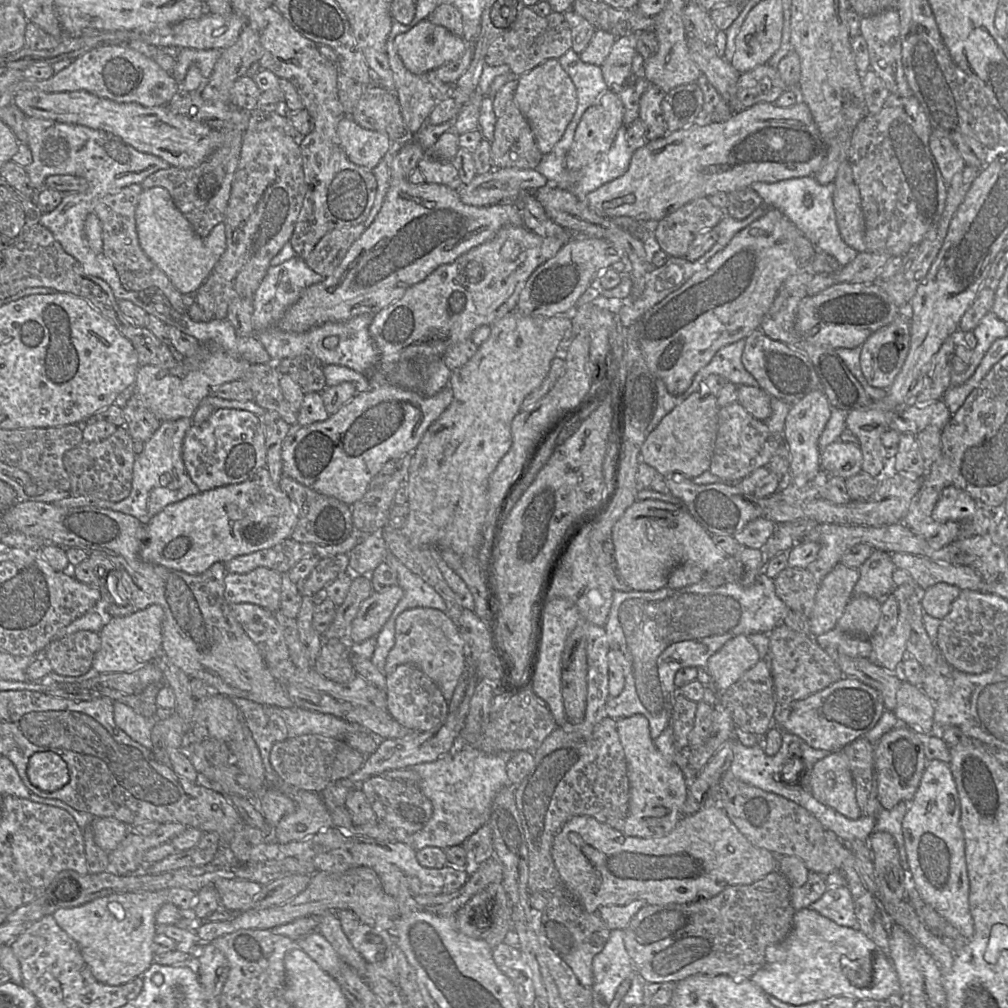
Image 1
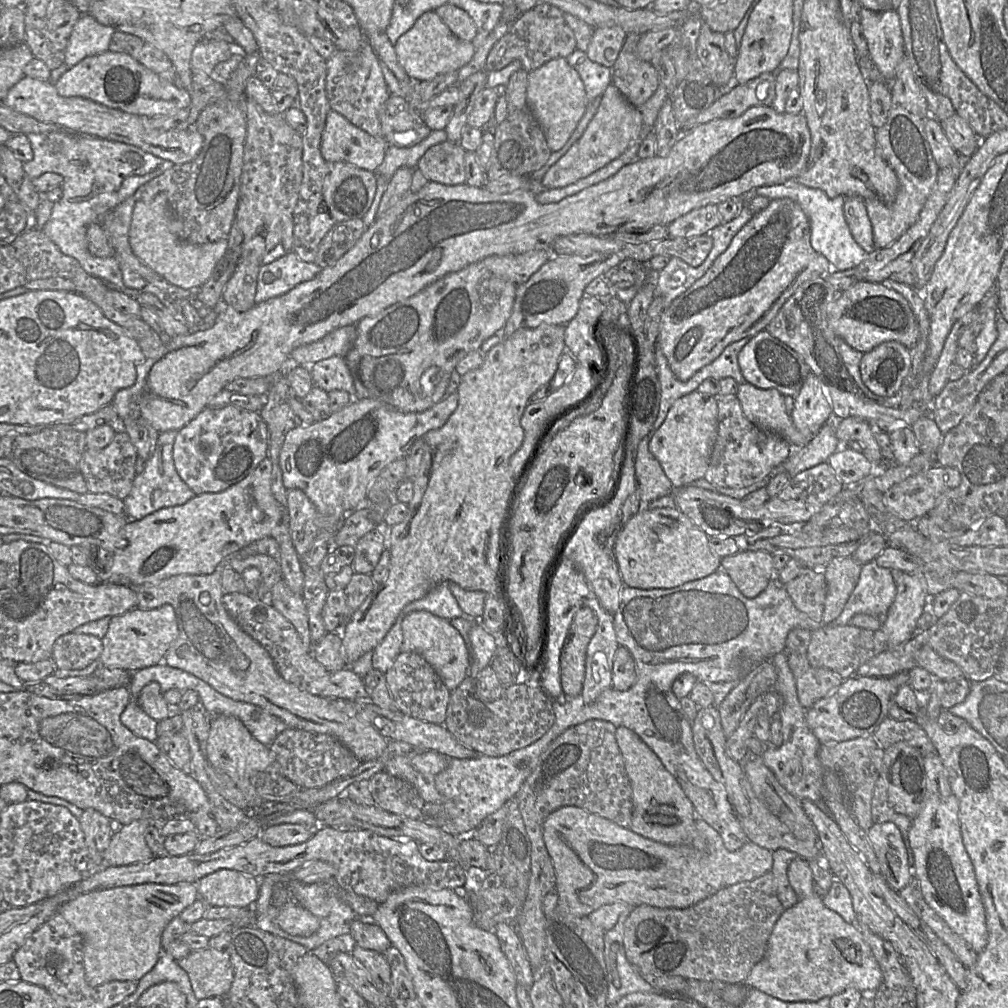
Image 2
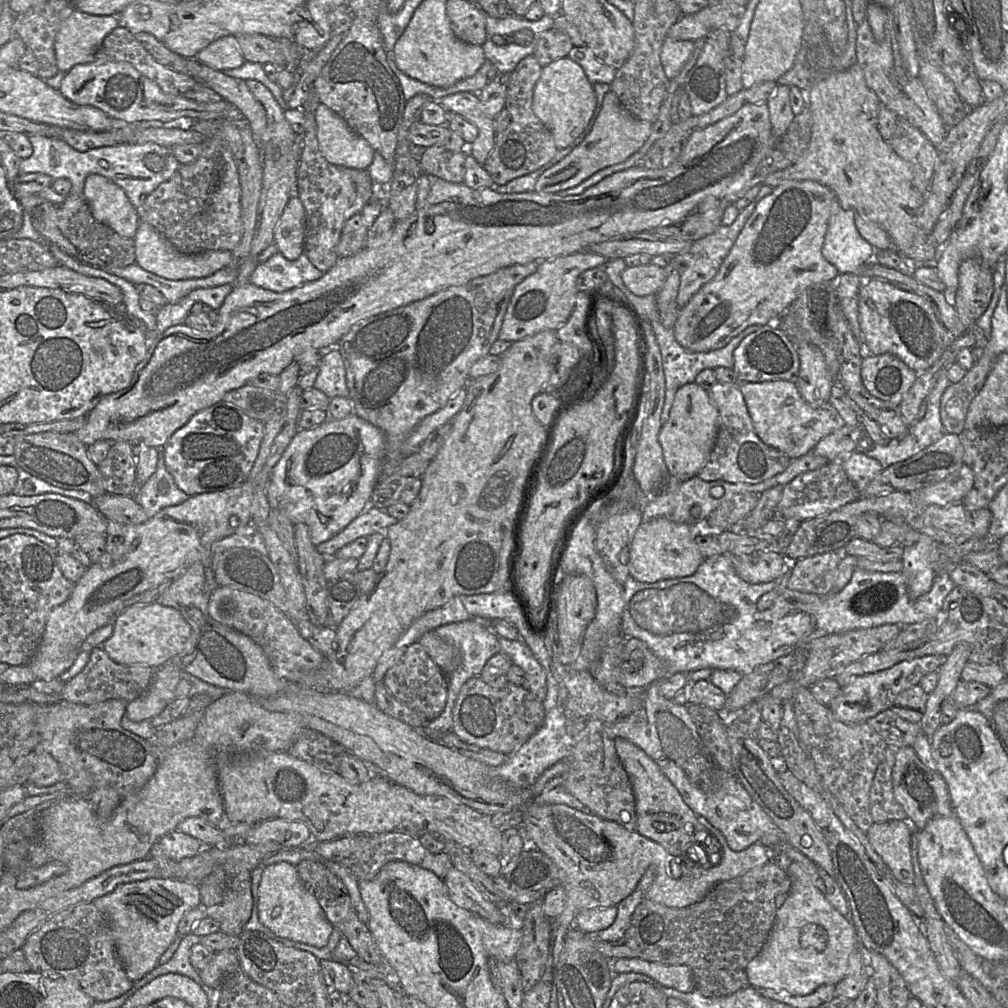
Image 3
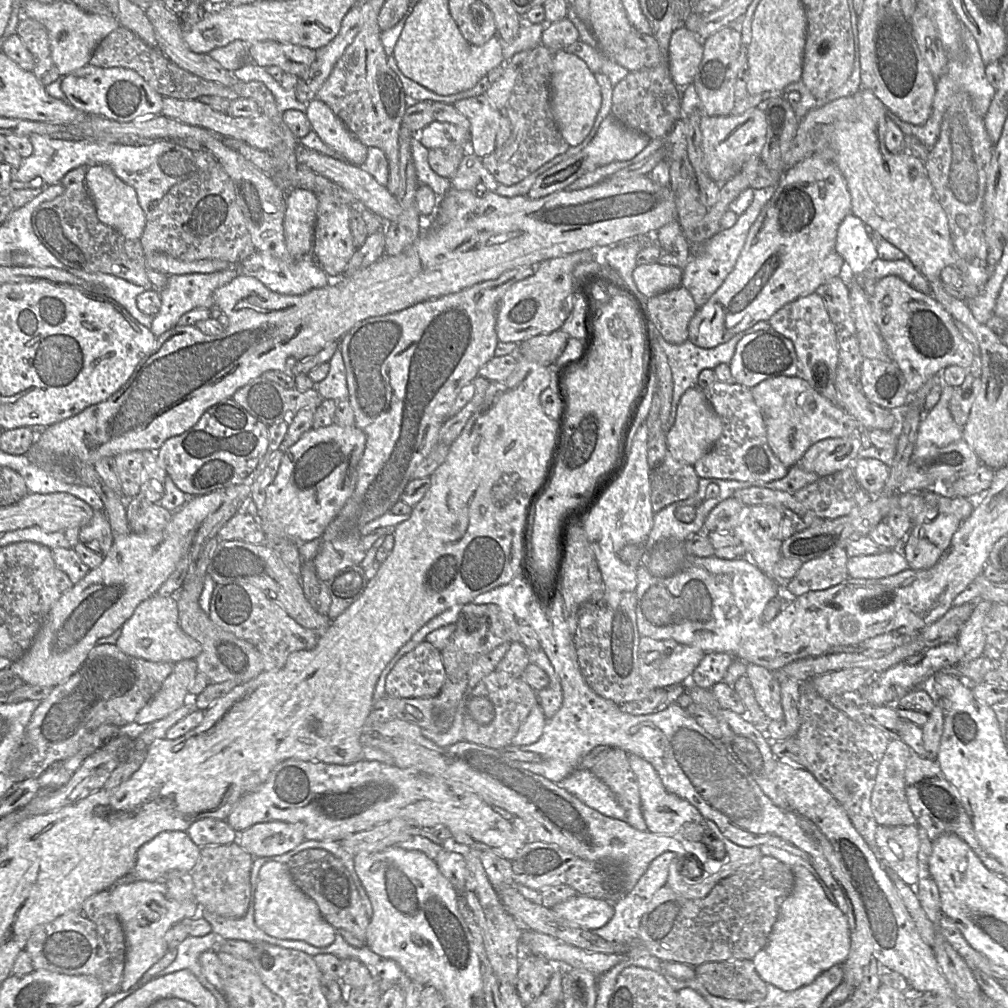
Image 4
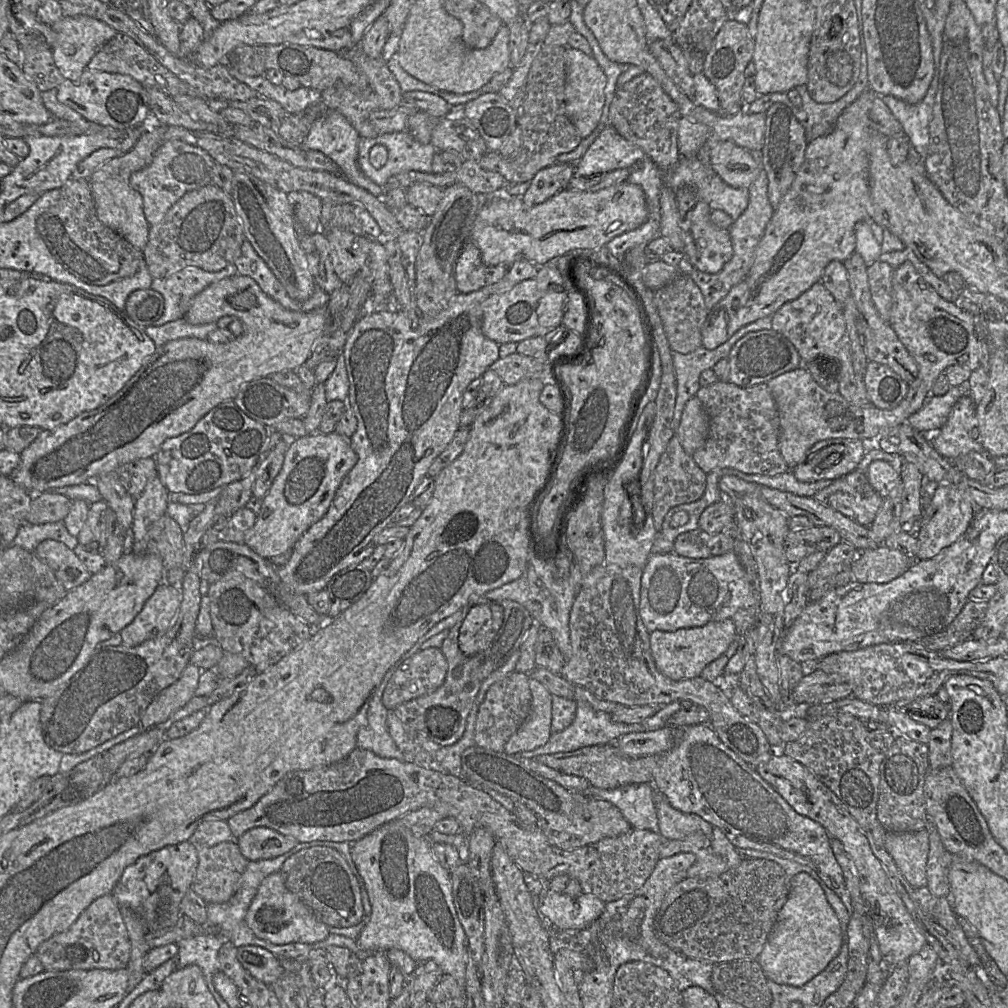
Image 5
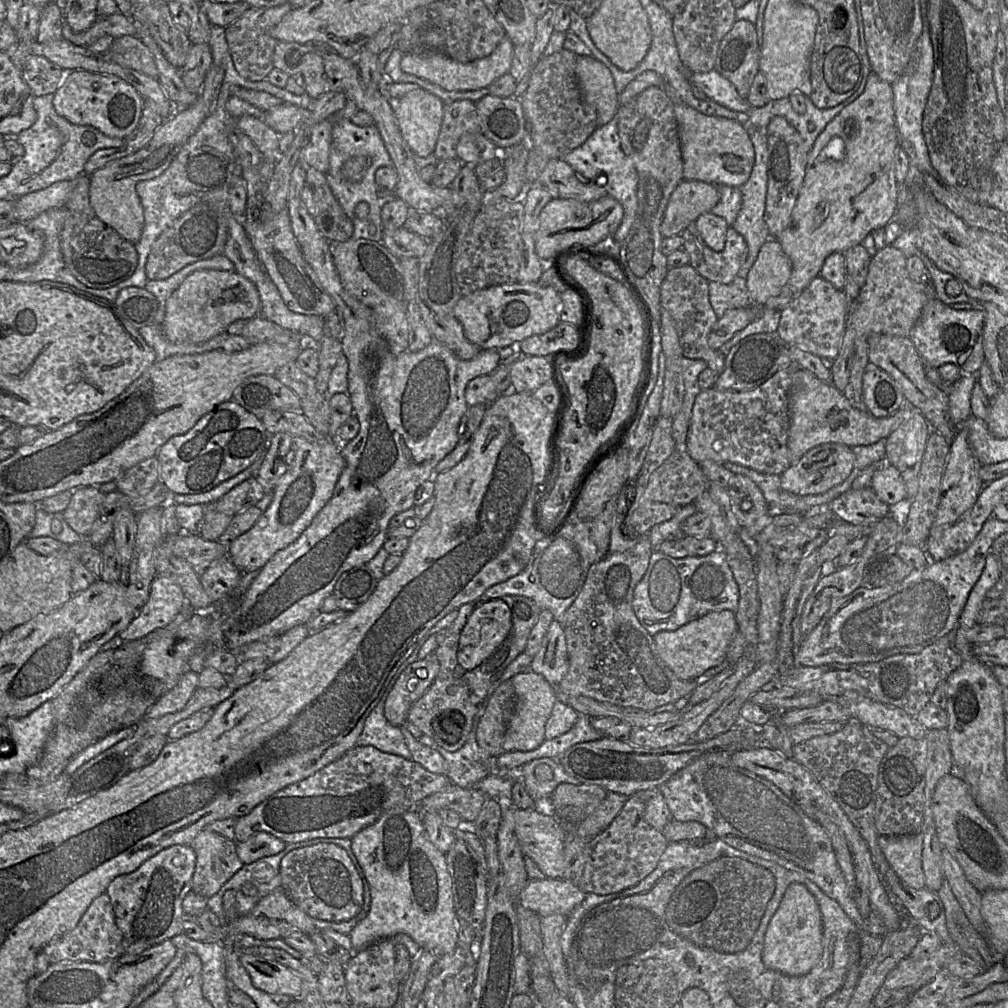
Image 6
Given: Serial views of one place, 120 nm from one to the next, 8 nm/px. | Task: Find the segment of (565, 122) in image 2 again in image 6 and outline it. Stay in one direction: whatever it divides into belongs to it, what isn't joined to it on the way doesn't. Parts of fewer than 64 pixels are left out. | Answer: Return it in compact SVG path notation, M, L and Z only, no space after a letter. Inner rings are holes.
M578 56L576 74L585 103L596 113L597 126L607 124L619 109L619 94L610 70L593 56Z

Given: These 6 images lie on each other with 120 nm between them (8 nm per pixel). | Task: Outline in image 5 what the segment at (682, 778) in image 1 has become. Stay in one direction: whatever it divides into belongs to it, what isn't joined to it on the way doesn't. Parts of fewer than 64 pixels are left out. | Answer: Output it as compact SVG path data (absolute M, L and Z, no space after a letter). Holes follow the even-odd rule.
M655 789L659 833L670 840L681 840L689 834L701 831L712 840L714 826L697 814L684 813L674 808L666 797Z

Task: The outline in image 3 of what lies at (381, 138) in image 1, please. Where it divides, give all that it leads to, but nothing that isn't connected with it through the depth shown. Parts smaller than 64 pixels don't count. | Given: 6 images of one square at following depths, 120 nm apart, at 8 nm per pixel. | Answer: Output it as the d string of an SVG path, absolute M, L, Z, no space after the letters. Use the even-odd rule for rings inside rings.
M322 103L315 109L315 120L320 151L328 163L356 170L368 169L375 150L363 137Z

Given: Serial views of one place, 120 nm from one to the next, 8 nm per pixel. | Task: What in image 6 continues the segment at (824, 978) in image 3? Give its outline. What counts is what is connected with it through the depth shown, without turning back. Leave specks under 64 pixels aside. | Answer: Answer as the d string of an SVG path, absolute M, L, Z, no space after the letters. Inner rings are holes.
M792 883L772 918L763 950L764 964L788 976L805 975L816 966L822 955L823 921L819 903L802 883Z

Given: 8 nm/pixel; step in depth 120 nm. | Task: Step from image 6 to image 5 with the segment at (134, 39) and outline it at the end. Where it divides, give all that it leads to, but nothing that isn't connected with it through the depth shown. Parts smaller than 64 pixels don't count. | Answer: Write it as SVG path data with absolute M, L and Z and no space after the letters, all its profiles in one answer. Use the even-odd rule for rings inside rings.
M117 32L113 38L106 42L95 53L87 64L87 68L89 70L129 75L140 82L145 88L155 87L169 96L180 94L192 97L203 97L196 88L179 79L170 70L160 64L143 47L137 44L131 37L120 32Z

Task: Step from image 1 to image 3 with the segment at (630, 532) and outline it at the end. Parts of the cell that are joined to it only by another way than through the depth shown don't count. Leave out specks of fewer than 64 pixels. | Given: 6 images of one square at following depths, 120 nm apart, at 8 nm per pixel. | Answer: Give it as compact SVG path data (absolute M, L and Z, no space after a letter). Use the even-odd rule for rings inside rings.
M665 517L642 522L630 545L629 575L643 583L654 583L693 575L705 559L695 542L696 529Z

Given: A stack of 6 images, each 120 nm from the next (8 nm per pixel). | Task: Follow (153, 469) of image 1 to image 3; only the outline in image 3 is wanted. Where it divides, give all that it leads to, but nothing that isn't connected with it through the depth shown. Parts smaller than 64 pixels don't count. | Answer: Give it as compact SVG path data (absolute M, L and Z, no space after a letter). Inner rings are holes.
M161 450L156 471L141 486L139 493L132 497L150 518L163 508L183 503L189 495L177 487L166 468Z

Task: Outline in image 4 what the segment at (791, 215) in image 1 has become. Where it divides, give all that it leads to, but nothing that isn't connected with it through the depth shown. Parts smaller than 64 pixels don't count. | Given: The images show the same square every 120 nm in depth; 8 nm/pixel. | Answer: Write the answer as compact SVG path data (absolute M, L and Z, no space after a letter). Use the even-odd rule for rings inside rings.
M849 213L837 231L836 251L846 262L848 272L855 276L862 275L878 257L876 242L869 230L859 217Z

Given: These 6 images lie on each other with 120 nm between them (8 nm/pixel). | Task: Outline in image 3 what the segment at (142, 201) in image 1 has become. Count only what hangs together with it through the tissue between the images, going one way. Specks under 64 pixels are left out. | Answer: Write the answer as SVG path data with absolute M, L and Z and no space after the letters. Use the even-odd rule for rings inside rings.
M140 221L134 239L136 264L144 270L170 280L186 280L210 276L229 265L232 254L228 250L208 250L199 254L180 253L152 225Z

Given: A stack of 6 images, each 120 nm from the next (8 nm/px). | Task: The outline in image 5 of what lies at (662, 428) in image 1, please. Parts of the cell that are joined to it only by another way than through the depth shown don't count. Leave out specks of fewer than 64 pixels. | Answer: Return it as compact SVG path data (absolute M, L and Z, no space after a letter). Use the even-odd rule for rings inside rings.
M695 395L684 406L676 436L684 451L692 456L696 450L704 445L708 431L708 415Z

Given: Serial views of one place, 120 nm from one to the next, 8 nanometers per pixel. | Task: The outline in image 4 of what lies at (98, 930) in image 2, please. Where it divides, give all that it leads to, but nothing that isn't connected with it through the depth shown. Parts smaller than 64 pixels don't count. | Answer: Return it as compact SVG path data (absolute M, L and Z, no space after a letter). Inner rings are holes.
M137 879L114 885L110 889L110 899L125 934L126 961L120 990L127 991L167 952L165 936L172 925L197 916L200 907L196 900L178 901L173 898L164 882Z

